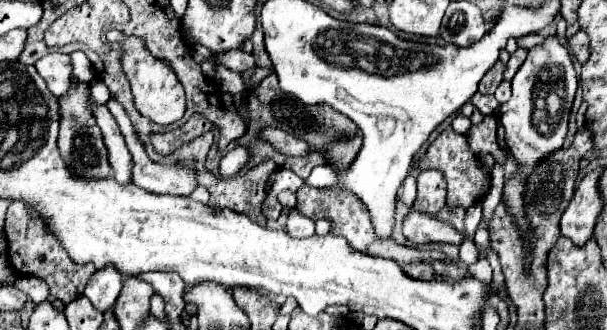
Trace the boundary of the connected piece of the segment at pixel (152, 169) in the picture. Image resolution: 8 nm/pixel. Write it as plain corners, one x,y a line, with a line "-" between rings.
110,98
106,106
117,121
125,142
127,142
129,152
133,154
133,162
135,162
135,166
133,166
133,184
137,184
139,188
143,188
147,192
153,192
153,194
175,194
175,196
189,196
197,188
197,170
195,168
189,168
189,166
185,166
181,162
175,162
175,164
157,164
157,162
149,160
149,156
145,154
143,146
139,144
131,121
121,104
114,98

